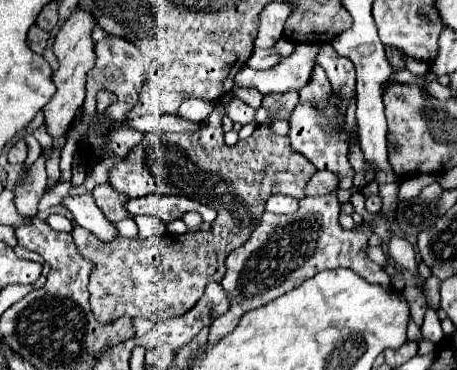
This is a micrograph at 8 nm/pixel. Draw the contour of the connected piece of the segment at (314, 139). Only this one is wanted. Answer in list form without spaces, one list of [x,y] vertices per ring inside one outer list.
[[[298,103],[290,115],[290,131],[288,131],[288,139],[292,143],[292,147],[302,153],[304,157],[308,157],[316,169],[328,169],[328,171],[336,171],[336,175],[340,175],[340,189],[350,189],[352,187],[352,177],[354,177],[354,169],[348,163],[348,143],[346,143],[346,133],[342,129],[342,133],[336,133],[332,123],[324,117],[320,117],[314,109],[314,105],[310,103]]]

